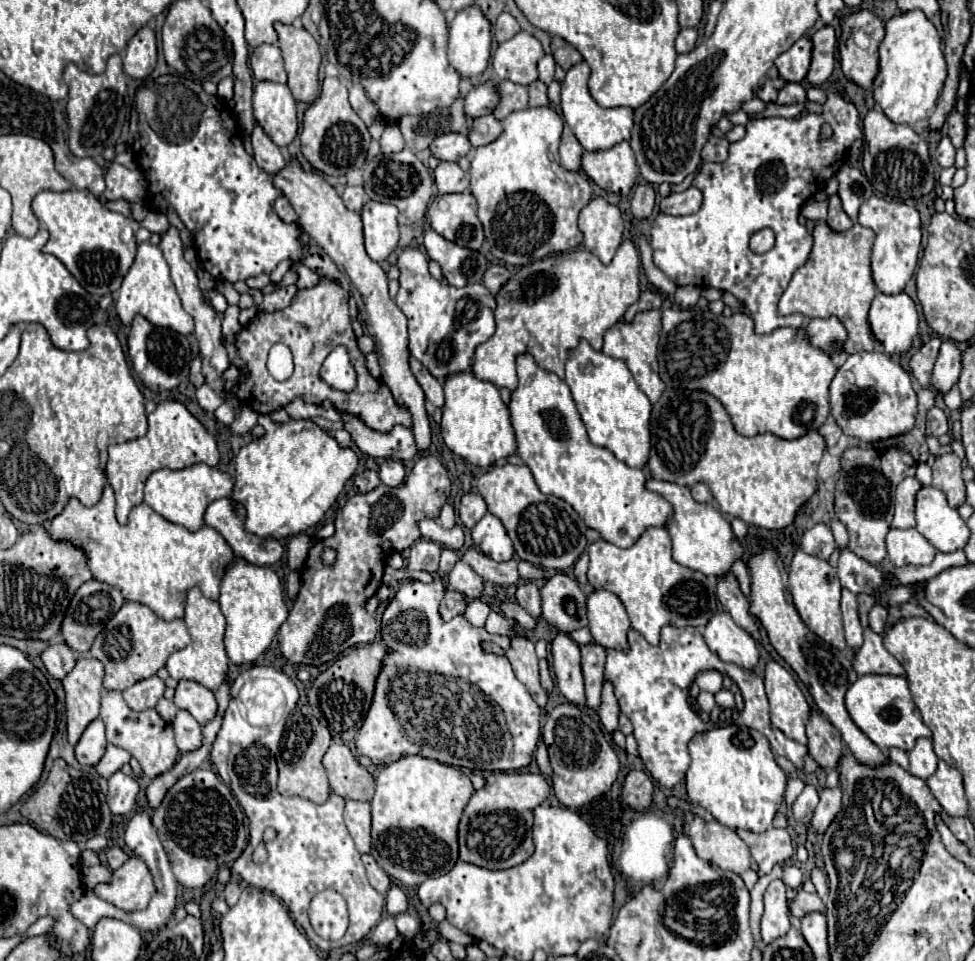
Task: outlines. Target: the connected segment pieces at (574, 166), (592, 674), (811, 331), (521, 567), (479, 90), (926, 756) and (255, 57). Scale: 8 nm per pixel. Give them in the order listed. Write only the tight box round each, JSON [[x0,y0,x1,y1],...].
[[560,125,584,171],[582,643,606,711],[804,317,846,353],[518,560,544,581],[464,79,500,117],[908,739,938,779],[250,45,286,83]]

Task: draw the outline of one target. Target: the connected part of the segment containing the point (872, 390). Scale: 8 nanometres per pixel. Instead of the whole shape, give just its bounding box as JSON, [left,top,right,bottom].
[830,353,916,443]

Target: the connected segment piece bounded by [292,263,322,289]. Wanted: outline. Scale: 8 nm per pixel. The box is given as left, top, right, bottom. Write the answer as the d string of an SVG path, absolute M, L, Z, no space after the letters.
M302 263L300 265L294 265L292 267L294 271L298 271L298 277L300 277L300 281L298 281L298 289L310 289L310 287L314 287L314 285L318 285L320 283L320 273L316 273L316 271L312 271L312 269L308 269L308 267L304 267Z

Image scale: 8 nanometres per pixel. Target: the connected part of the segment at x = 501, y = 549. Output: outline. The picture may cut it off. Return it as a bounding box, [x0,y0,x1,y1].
[472,513,514,563]

